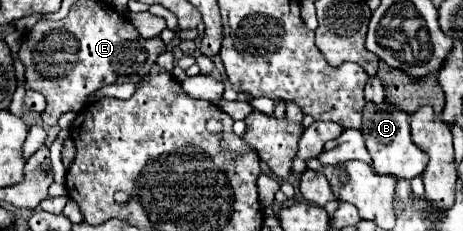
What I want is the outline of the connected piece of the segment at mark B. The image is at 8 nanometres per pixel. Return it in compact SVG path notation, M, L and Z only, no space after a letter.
M382 102L382 106L368 104L364 108L364 114L362 114L362 130L360 132L366 138L368 152L374 160L372 168L376 170L376 174L390 174L390 176L396 176L396 178L412 180L414 176L420 176L424 172L426 162L428 162L426 152L422 152L412 142L410 118L408 118L408 114L400 112L396 106L392 106L388 102Z

